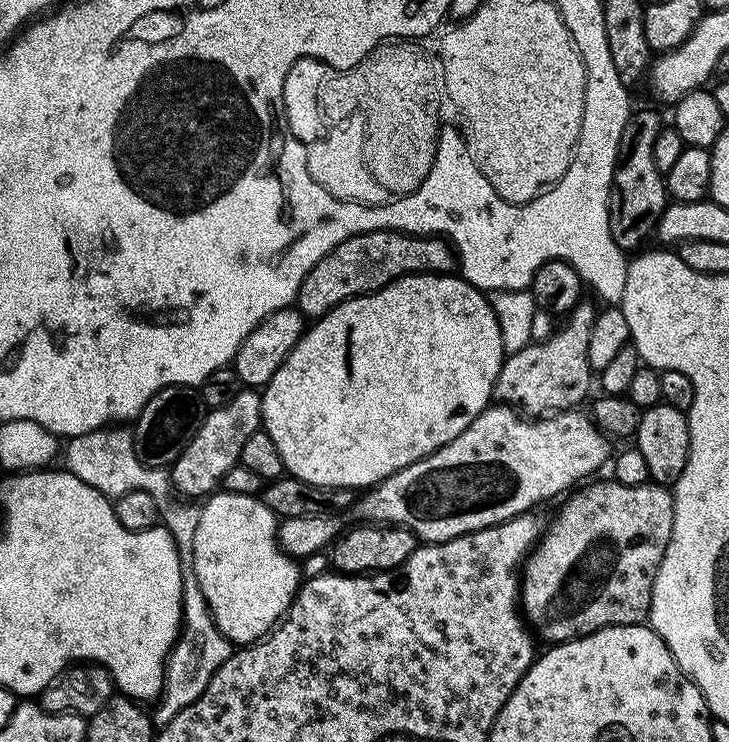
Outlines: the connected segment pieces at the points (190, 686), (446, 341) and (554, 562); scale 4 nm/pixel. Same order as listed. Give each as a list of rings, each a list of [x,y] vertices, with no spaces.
[[[112,426],[83,437],[82,442],[69,443],[72,445],[68,448],[66,471],[74,474],[74,478],[82,478],[86,486],[94,486],[103,496],[109,498],[126,494],[129,488],[146,490],[146,494],[150,494],[150,498],[158,502],[163,527],[172,535],[176,550],[180,554],[180,575],[184,578],[180,634],[176,637],[176,644],[165,663],[164,690],[155,705],[156,712],[154,708],[155,723],[163,726],[170,722],[170,718],[174,718],[174,714],[178,714],[178,710],[186,710],[190,702],[202,698],[202,690],[210,686],[210,678],[214,678],[218,666],[222,666],[222,662],[226,662],[226,658],[232,656],[234,645],[226,639],[222,630],[218,630],[210,614],[206,594],[202,594],[202,586],[198,586],[198,578],[194,575],[194,533],[198,531],[201,505],[177,498],[174,495],[169,469],[151,468],[140,461],[132,444],[131,431],[123,432],[120,428],[123,427]]]
[[[421,272],[415,276],[399,276],[377,292],[367,292],[364,296],[352,296],[344,300],[313,324],[316,325],[313,328],[311,325],[305,331],[294,350],[290,350],[286,362],[278,366],[274,378],[270,378],[270,382],[262,389],[262,428],[278,445],[285,473],[314,486],[367,490],[390,474],[446,446],[446,442],[458,438],[458,434],[462,434],[462,430],[466,430],[466,426],[470,426],[470,422],[474,422],[474,418],[478,418],[478,414],[489,407],[496,390],[496,379],[506,359],[502,330],[498,330],[498,318],[494,318],[491,299],[459,274]]]
[[[611,478],[599,480],[585,483],[583,487],[573,491],[567,497],[569,500],[557,510],[556,517],[552,520],[552,525],[549,528],[547,525],[543,529],[540,539],[536,541],[536,547],[528,553],[528,558],[522,565],[522,579],[520,581],[520,598],[518,603],[529,629],[541,641],[543,641],[542,639],[548,640],[547,642],[574,640],[578,636],[583,636],[586,632],[596,632],[600,628],[607,628],[609,624],[643,624],[647,621],[648,615],[650,614],[654,578],[658,574],[658,566],[666,554],[666,546],[670,546],[670,534],[674,530],[673,493],[665,485],[655,482],[649,482],[642,486],[622,486],[617,480]]]

